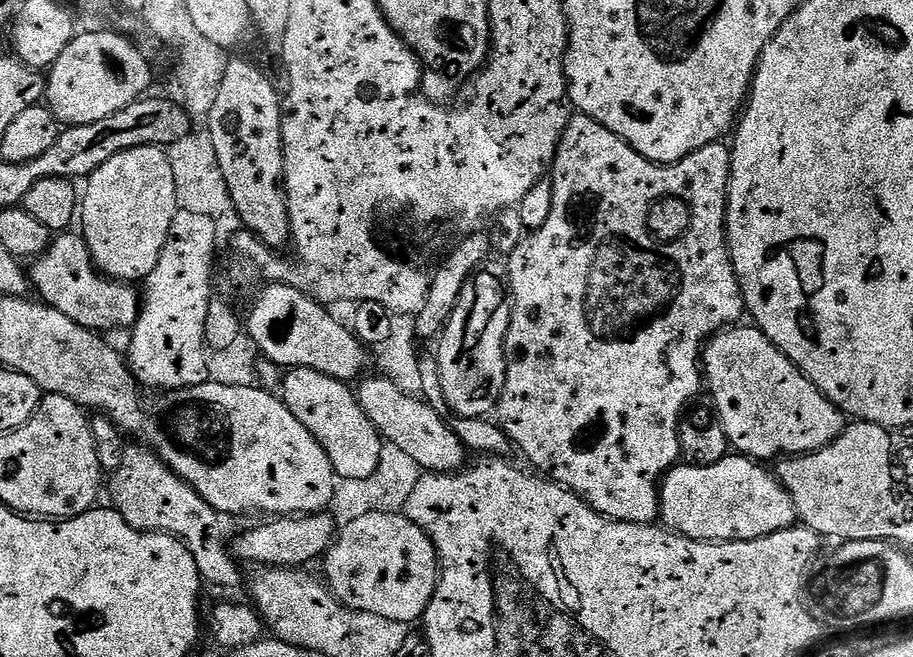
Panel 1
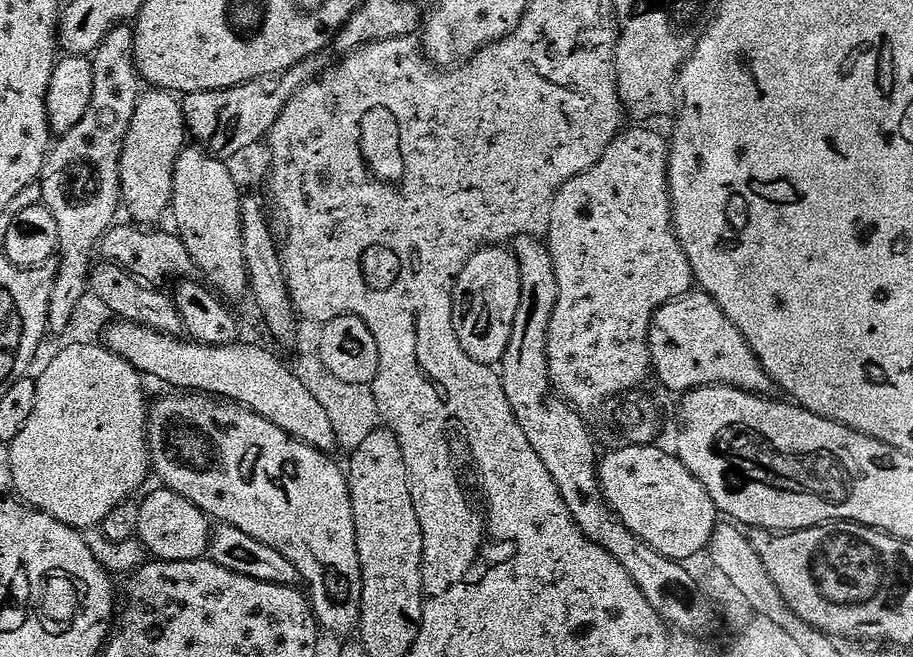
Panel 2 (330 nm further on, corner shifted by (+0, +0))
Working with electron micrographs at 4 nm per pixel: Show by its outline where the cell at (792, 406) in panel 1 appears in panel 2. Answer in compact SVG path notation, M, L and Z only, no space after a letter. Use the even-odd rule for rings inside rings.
M693 290L656 311L652 325L648 331L648 349L652 355L652 372L672 392L687 394L693 388L705 388L707 384L725 384L731 388L741 388L744 392L768 394L774 385L770 374L762 366L762 362L750 350L746 338L742 338L742 330L726 318L726 314L714 302L714 298L703 290Z

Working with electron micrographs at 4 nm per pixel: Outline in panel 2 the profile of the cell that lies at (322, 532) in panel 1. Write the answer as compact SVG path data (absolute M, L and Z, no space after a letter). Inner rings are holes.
M156 486L156 489L145 500L139 501L139 505L136 536L153 552L151 555L155 559L170 562L205 559L214 524L202 509L194 506L194 502L182 498L182 494L174 490Z

